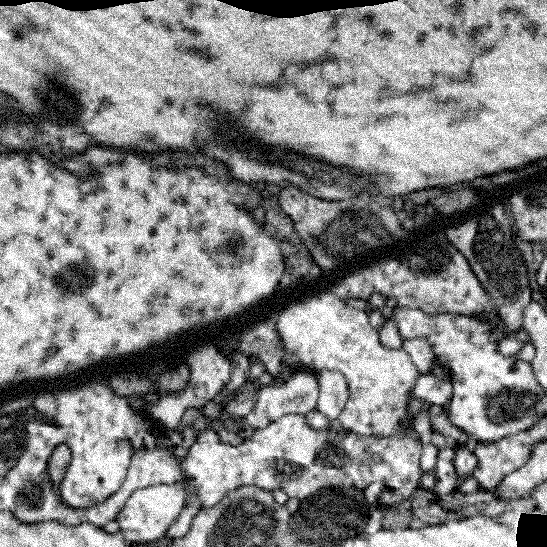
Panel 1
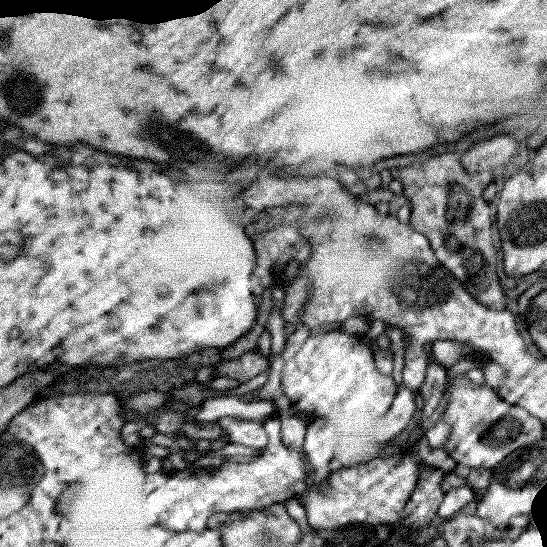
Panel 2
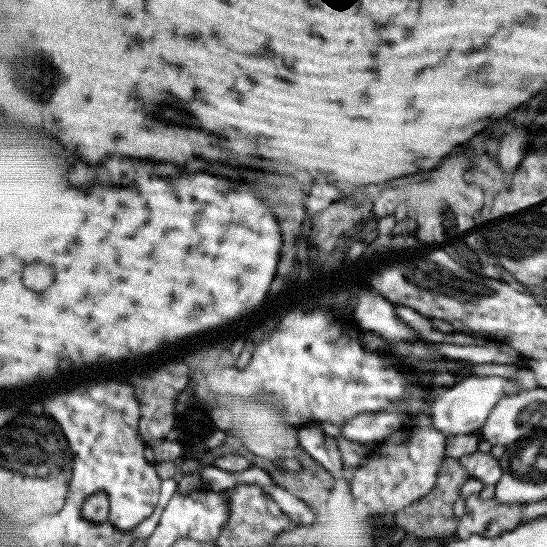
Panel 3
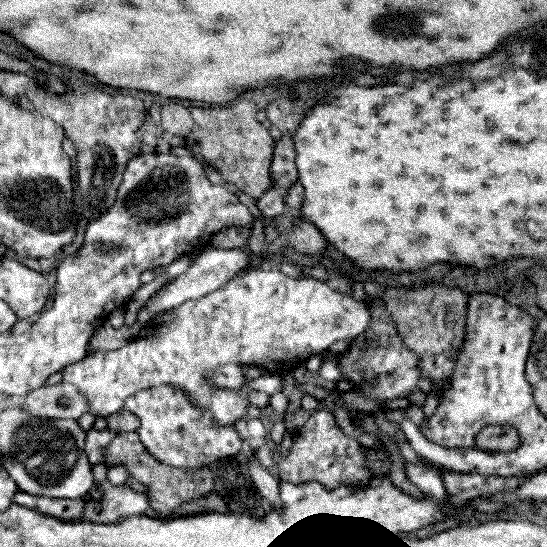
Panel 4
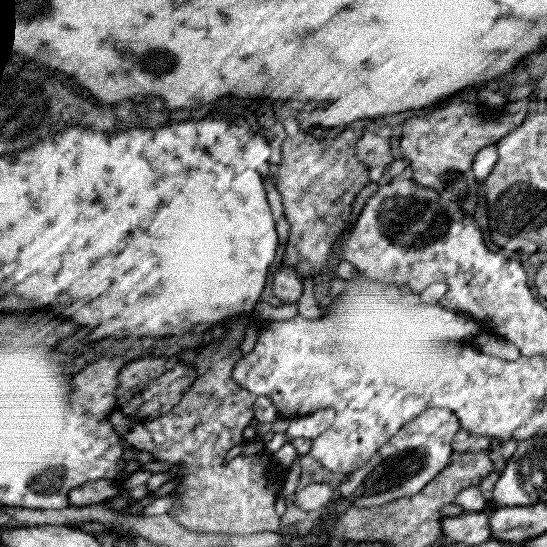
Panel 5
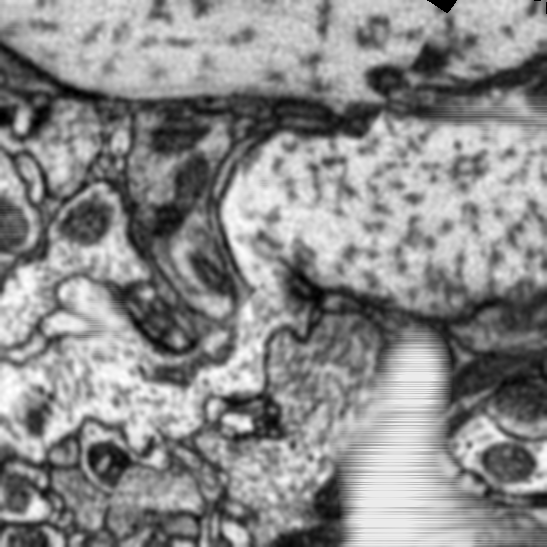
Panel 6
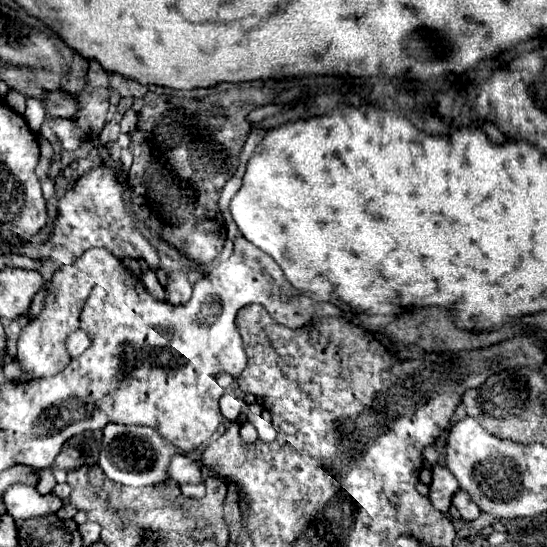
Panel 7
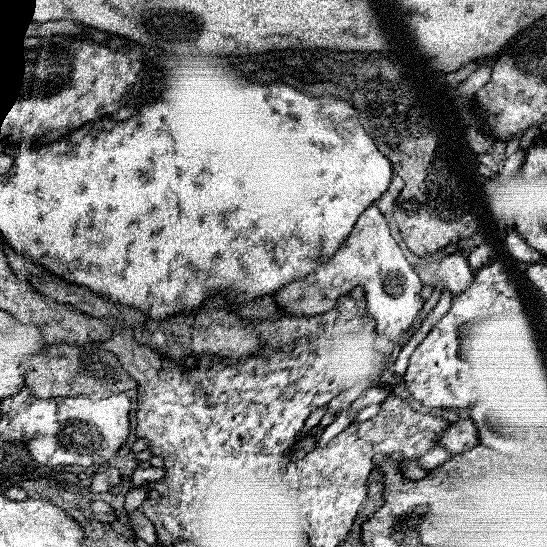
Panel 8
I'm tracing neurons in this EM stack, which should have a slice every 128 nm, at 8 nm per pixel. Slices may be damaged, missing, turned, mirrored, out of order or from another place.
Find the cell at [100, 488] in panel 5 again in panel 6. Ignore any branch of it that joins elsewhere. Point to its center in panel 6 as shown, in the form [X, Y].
[468, 484]

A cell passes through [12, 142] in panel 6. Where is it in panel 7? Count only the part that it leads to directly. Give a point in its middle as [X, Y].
[94, 102]

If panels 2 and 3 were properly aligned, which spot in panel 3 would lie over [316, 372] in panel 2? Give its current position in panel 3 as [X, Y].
[292, 360]

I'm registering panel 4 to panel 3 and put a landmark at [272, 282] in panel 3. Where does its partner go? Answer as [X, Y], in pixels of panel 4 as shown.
[298, 172]

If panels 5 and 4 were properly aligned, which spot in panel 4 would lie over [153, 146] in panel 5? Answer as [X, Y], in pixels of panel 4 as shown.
[431, 102]

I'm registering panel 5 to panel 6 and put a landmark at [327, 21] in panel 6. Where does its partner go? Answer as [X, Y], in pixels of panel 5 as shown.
[201, 13]

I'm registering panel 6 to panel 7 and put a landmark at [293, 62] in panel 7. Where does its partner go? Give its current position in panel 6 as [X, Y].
[282, 77]

